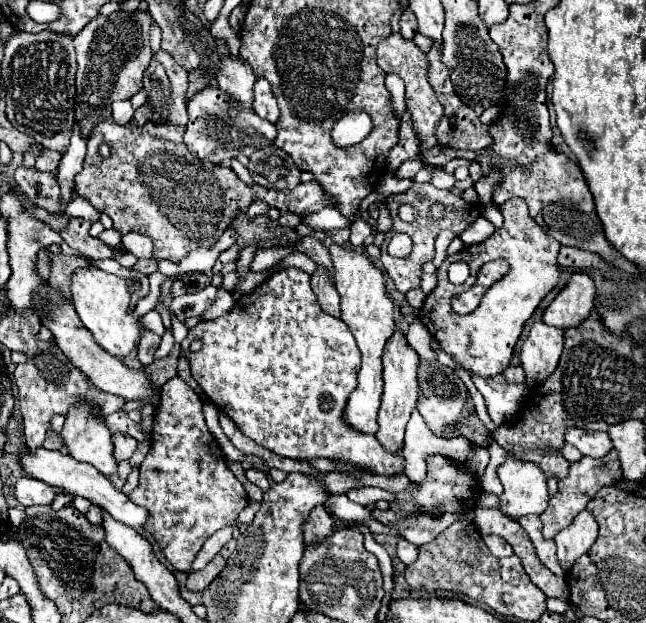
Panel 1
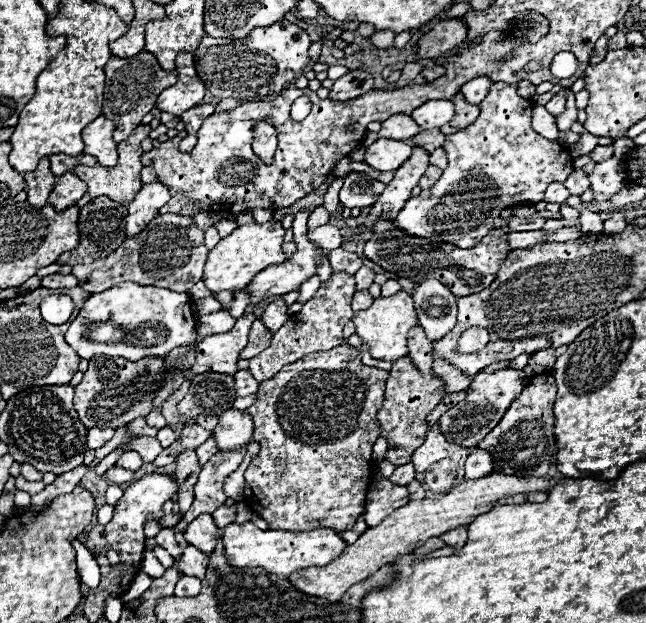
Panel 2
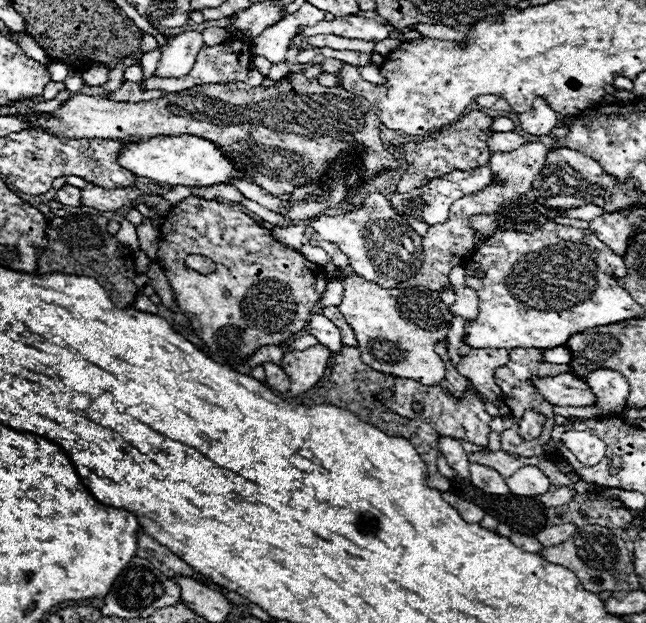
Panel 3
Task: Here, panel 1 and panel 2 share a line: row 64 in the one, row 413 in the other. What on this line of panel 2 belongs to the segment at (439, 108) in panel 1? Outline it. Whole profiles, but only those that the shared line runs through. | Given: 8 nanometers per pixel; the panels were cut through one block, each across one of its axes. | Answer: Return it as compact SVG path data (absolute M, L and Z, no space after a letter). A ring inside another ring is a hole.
M408 356L394 362L390 378L386 382L386 400L382 410L378 412L382 436L388 438L388 452L386 452L388 462L400 466L400 462L408 462L412 458L412 452L424 442L428 432L426 414L432 412L442 402L444 396L446 396L444 380L438 378L434 372L422 374Z

